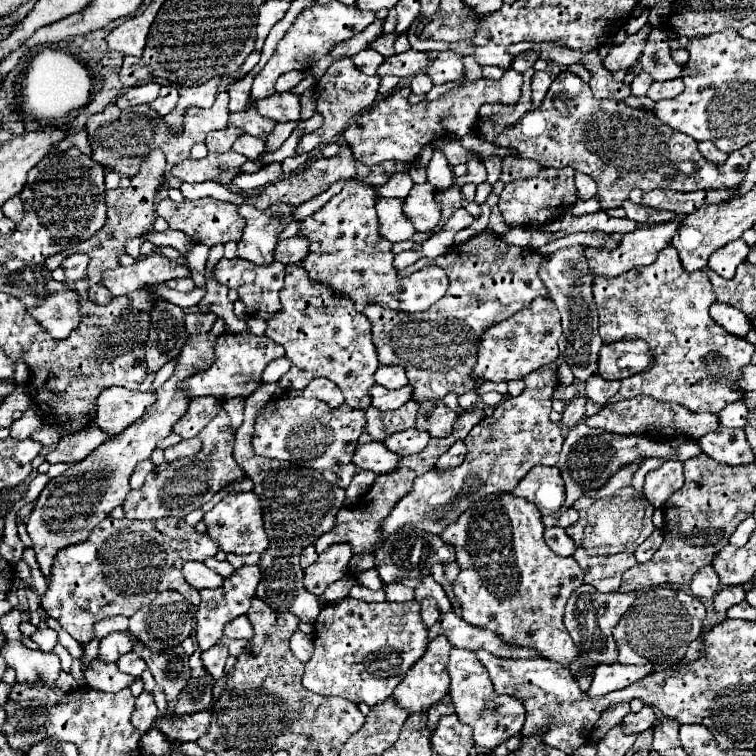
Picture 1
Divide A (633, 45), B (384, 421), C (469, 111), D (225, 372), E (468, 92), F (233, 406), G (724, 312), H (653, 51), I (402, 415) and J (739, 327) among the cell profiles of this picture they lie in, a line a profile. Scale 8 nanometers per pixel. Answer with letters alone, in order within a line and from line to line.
A
B I
C E
D
F
G J
H

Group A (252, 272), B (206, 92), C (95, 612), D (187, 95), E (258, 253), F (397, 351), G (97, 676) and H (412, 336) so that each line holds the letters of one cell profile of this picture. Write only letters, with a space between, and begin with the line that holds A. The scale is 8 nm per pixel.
A
B D
C
E
F H
G

